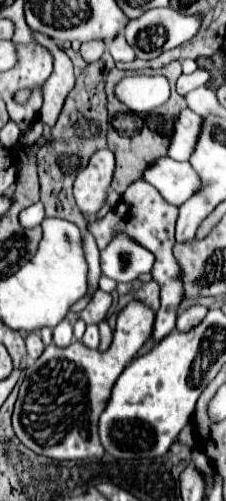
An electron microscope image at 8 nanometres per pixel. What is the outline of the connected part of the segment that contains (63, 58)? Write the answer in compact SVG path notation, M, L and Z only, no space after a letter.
M32 32L35 42L43 45L54 58L54 70L44 84L44 104L40 108L40 120L52 128L52 124L56 122L56 116L60 114L60 108L64 106L64 96L68 96L68 92L72 90L74 70L72 70L70 58L56 44L56 40L41 33Z

